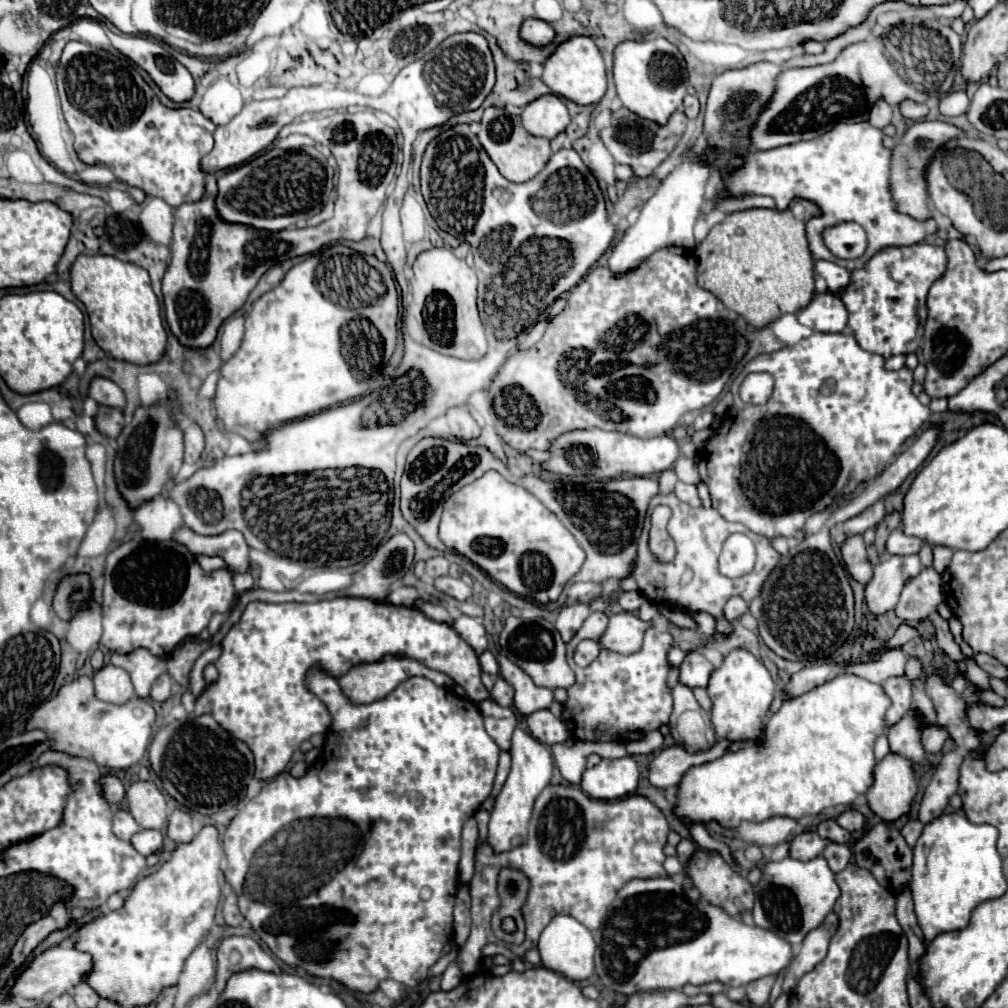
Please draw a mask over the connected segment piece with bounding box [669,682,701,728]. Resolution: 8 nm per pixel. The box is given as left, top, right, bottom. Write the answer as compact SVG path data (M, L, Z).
M681 682L673 688L673 702L675 702L675 708L673 708L673 714L671 714L669 728L675 726L677 718L679 718L683 712L687 712L687 710L697 710L697 712L701 712L701 706L697 704L697 700L695 700L695 696L693 696L693 690L691 690L691 688L685 688L685 684L681 684Z

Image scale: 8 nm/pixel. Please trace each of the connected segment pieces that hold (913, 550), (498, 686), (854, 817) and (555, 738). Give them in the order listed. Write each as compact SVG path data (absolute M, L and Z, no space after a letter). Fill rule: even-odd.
M897 528L897 530L893 530L889 534L889 540L885 544L885 550L887 550L887 554L917 554L921 546L923 546L923 540L921 538L905 536L903 530Z
M495 676L495 686L491 690L491 698L495 702L499 702L501 706L513 706L513 686L503 678L503 676Z
M845 810L843 814L839 814L839 816L837 816L837 824L839 824L841 828L849 830L849 832L863 828L863 820L865 820L865 818L863 818L863 814L861 814L861 812L857 812L857 810Z
M537 710L537 712L529 714L527 726L529 726L529 732L547 746L569 738L567 726L551 710Z

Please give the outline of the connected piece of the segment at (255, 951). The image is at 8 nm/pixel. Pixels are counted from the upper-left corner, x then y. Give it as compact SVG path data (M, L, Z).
M249 936L223 938L217 948L217 980L215 980L217 992L223 990L223 986L233 974L253 968L275 974L281 972L277 962L253 938Z

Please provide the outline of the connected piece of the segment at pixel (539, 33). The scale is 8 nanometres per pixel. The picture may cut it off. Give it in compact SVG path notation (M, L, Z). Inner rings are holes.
M525 20L521 26L521 38L531 44L543 46L553 40L553 28L543 20Z

